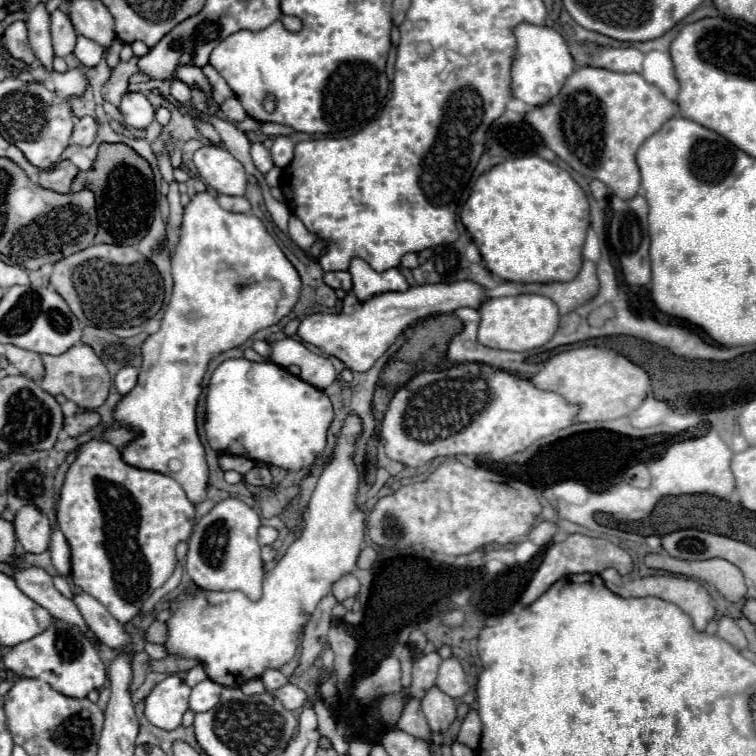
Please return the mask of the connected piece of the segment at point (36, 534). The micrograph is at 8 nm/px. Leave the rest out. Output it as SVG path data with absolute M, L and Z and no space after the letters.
M33 504L23 506L15 514L13 526L15 526L15 536L19 544L25 548L25 552L41 554L49 548L49 538L51 538L49 520Z

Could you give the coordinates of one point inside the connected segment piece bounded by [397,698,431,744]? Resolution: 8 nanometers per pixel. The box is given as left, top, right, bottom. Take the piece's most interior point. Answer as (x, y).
(412, 720)

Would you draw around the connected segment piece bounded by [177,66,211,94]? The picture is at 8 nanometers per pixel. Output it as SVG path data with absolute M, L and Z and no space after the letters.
M181 66L181 68L177 68L177 78L183 80L185 84L189 84L189 86L197 86L197 88L203 90L205 94L211 92L211 84L209 84L209 80L205 78L205 74L203 74L201 68Z

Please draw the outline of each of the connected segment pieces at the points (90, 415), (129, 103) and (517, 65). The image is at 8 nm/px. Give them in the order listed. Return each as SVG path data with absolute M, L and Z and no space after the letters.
M77 412L73 416L65 416L63 420L63 430L69 436L81 436L87 434L91 428L99 424L99 414L97 412Z
M127 92L121 98L121 114L127 126L131 128L147 128L155 118L155 108L141 92Z
M521 22L515 30L515 56L511 64L511 94L517 100L523 100L529 106L539 106L551 100L551 96L557 96L565 78L575 70L575 60L569 52L567 42L563 36L553 30L551 26L537 26L529 22Z

